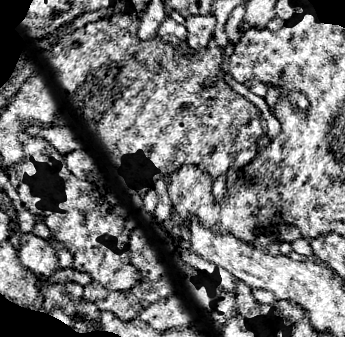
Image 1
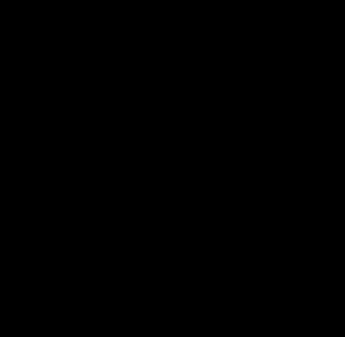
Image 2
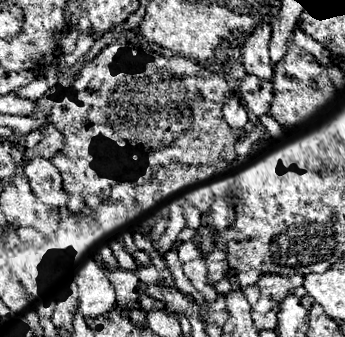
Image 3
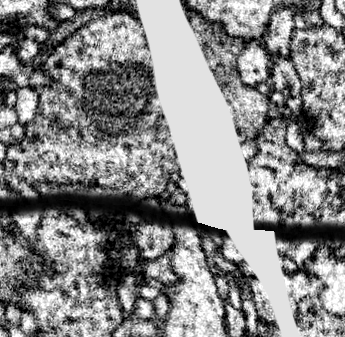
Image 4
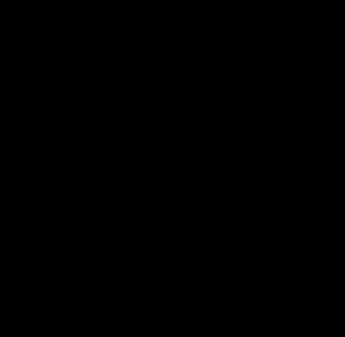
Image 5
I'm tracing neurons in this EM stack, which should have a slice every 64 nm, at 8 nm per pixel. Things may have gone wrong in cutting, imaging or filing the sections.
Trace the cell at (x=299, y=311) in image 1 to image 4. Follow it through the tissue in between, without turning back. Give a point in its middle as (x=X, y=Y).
(x=236, y=322)

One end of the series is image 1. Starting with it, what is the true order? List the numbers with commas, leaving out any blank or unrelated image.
1, 4, 3

